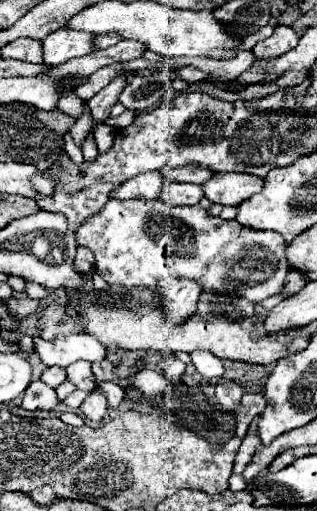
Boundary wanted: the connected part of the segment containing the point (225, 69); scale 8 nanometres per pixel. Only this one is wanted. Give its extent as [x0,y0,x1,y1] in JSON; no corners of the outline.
[161,50,255,80]

